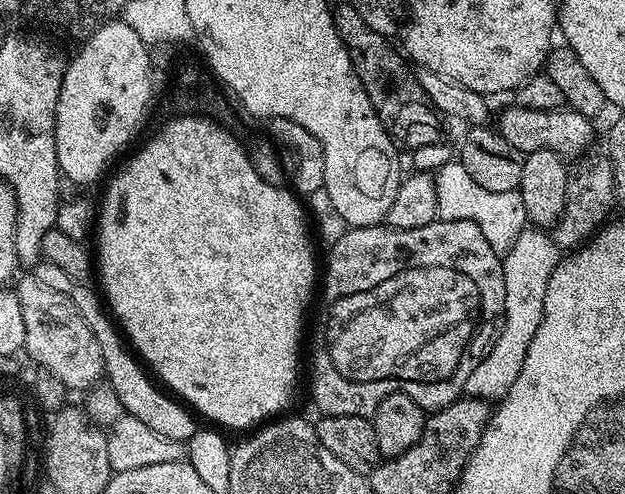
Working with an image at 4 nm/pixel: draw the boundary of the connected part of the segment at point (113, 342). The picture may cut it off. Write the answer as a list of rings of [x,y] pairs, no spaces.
[[[43,260],[33,265],[30,272],[31,275],[34,275],[47,287],[51,287],[52,290],[67,294],[72,302],[75,303],[80,314],[83,315],[89,329],[96,336],[96,342],[100,342],[100,354],[102,355],[105,379],[116,390],[125,415],[140,418],[140,422],[145,422],[150,429],[157,430],[160,434],[167,436],[167,438],[176,438],[183,442],[189,442],[194,433],[199,431],[200,424],[197,424],[199,421],[192,415],[189,407],[183,406],[173,395],[167,394],[151,379],[147,369],[140,363],[139,357],[128,347],[123,333],[116,327],[115,321],[112,319],[111,313],[104,307],[99,293],[96,290],[95,293],[90,288],[91,285],[68,278],[68,274],[65,274],[64,270]]]

